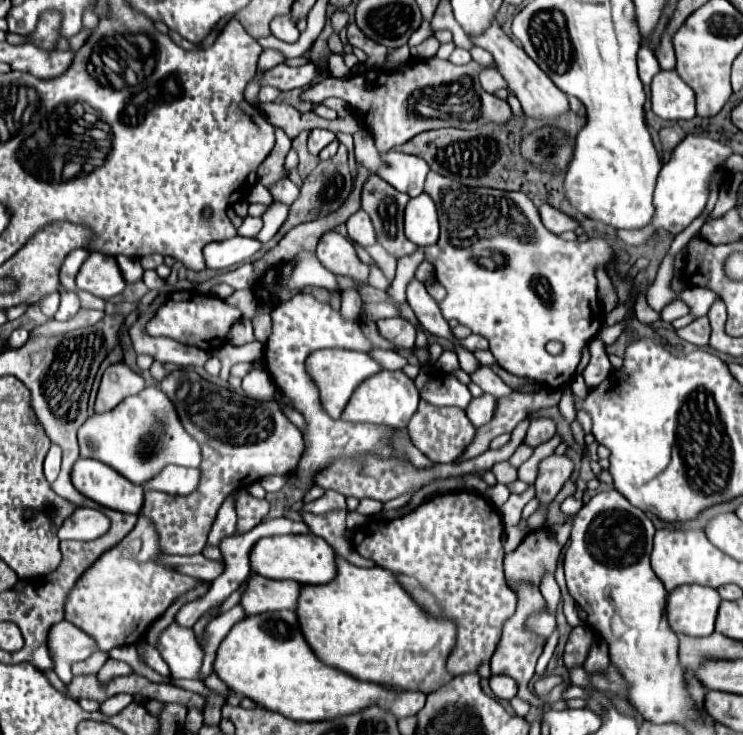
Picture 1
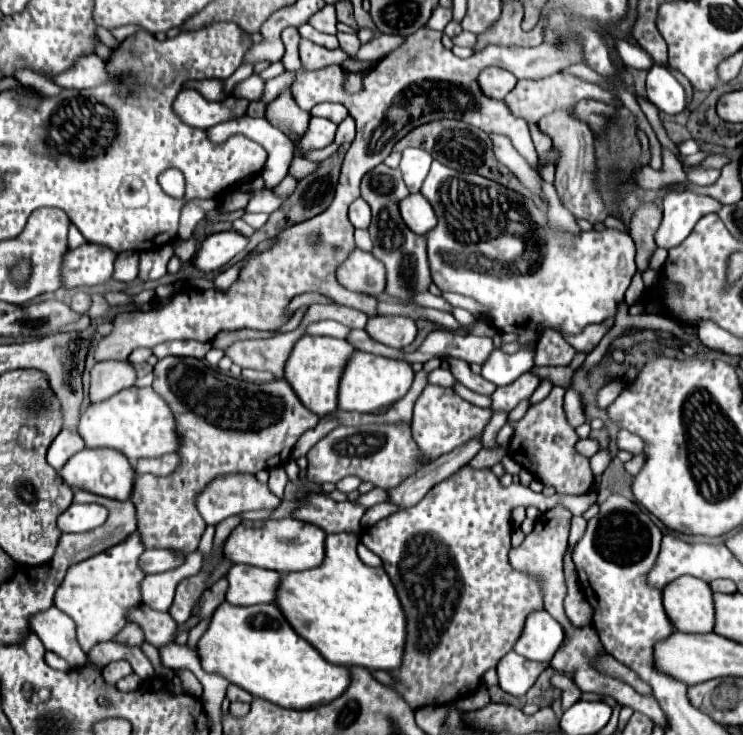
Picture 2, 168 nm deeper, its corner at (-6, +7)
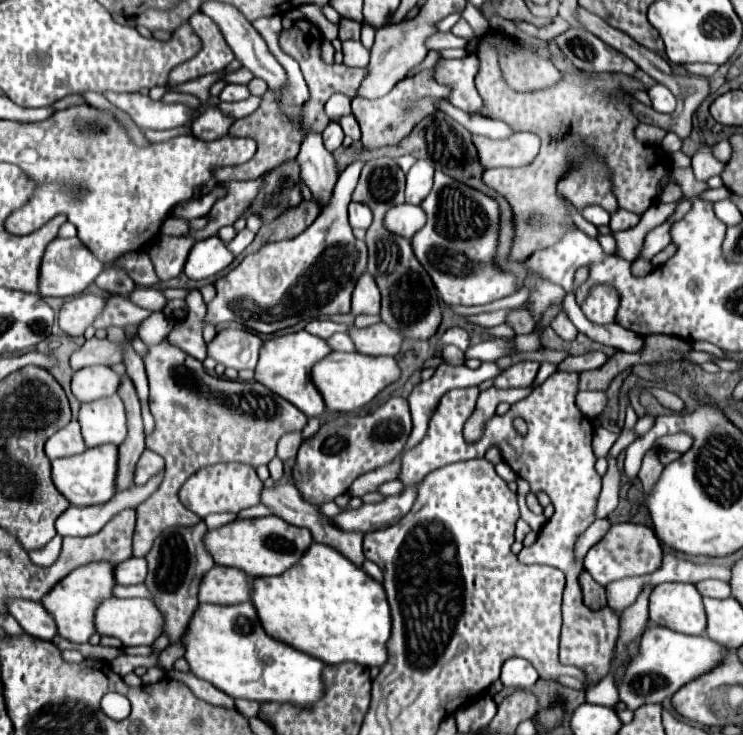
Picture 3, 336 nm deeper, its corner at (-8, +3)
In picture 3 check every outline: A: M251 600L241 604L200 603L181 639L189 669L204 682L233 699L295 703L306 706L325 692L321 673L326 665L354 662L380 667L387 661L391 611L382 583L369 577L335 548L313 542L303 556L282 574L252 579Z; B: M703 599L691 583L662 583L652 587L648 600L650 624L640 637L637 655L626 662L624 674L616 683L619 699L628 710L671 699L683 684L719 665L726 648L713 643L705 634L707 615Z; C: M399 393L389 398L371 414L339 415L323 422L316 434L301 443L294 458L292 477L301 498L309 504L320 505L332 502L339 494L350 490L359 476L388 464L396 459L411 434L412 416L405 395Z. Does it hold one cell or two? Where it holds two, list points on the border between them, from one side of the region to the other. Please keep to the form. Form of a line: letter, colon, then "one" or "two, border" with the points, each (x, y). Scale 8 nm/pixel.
A: two, border (250, 600), (260, 625), (270, 637), (287, 643), (300, 651), (304, 651), (326, 664)
B: two, border (650, 624), (663, 625), (682, 633), (704, 634)
C: one

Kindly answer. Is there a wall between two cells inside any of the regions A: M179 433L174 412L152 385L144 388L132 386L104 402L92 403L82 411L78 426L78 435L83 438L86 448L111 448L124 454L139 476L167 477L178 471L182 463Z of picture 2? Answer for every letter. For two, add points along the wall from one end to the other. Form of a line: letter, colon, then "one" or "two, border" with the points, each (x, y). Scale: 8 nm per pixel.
A: two, border (178, 453), (170, 452), (159, 457), (142, 458), (133, 464)

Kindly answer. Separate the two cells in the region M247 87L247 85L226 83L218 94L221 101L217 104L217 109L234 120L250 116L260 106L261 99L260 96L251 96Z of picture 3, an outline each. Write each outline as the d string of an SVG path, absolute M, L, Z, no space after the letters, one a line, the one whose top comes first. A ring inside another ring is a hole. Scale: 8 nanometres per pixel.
M226 83L226 86L221 89L221 93L218 94L220 102L231 103L246 100L250 96L247 87L247 85Z
M250 95L246 100L238 102L219 102L216 107L225 116L230 116L234 120L237 120L245 116L250 116L260 106L260 102L260 96Z

